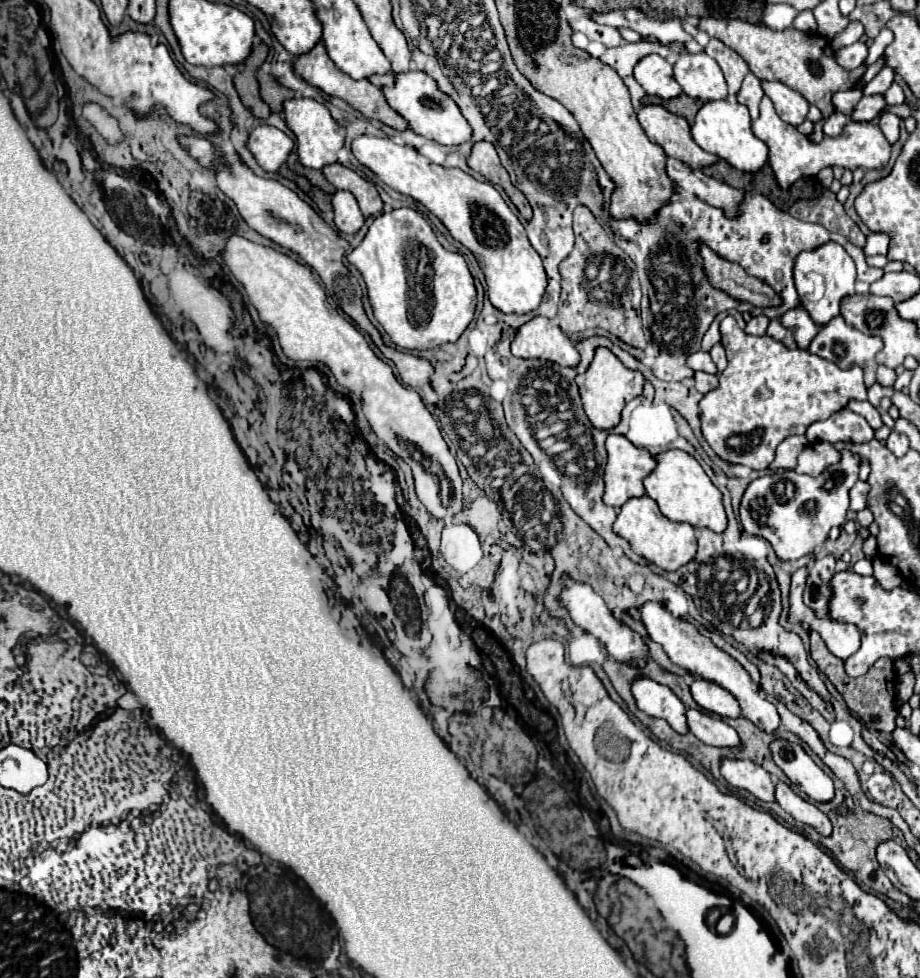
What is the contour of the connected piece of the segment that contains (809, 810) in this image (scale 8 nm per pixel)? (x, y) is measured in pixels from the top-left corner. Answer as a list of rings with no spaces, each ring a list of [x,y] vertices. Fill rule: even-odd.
[[[777,781],[777,789],[775,789],[775,797],[777,803],[799,823],[805,823],[809,827],[813,827],[819,835],[829,837],[831,835],[831,821],[827,819],[825,813],[821,813],[813,803],[805,801],[803,797],[799,797],[789,785],[779,783]]]

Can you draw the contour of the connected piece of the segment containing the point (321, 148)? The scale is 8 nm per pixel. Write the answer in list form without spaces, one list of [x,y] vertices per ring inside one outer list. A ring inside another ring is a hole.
[[[289,99],[285,103],[285,121],[289,125],[289,129],[295,133],[297,137],[297,153],[299,153],[299,161],[305,165],[305,167],[311,167],[311,169],[323,169],[325,165],[331,165],[337,161],[337,151],[345,145],[345,127],[339,125],[329,109],[315,101],[315,99]]]

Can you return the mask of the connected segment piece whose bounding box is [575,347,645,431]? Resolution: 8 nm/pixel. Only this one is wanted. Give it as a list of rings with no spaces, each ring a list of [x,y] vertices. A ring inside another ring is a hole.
[[[599,347],[595,351],[595,359],[589,365],[589,369],[583,375],[577,375],[575,379],[581,399],[583,399],[583,407],[585,407],[585,415],[589,417],[591,425],[595,429],[605,429],[611,431],[613,427],[619,425],[621,421],[621,411],[623,407],[639,397],[643,393],[643,385],[645,385],[645,377],[639,371],[631,371],[627,369],[609,349]]]

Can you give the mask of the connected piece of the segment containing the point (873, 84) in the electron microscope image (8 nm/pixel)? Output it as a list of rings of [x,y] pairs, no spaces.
[[[883,67],[883,69],[881,69],[881,71],[879,71],[871,81],[869,81],[869,85],[863,89],[863,93],[865,93],[865,95],[885,93],[885,91],[891,87],[893,77],[895,77],[893,69],[891,69],[891,67]]]

